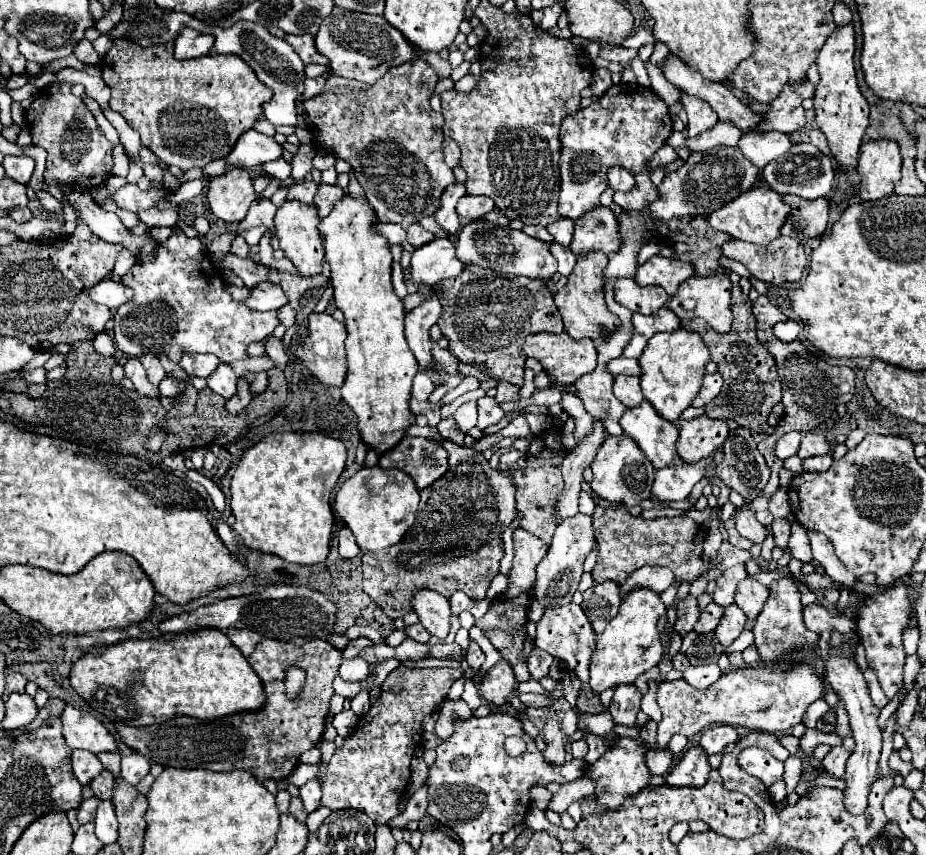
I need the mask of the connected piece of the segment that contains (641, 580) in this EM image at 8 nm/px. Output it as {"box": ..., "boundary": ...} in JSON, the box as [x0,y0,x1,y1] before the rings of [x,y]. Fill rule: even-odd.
{"box":[621,566,673,596],"boundary":[[[643,566],[639,570],[635,570],[635,574],[631,574],[627,578],[627,582],[621,586],[621,596],[627,596],[629,592],[637,590],[637,588],[649,588],[653,592],[663,592],[671,586],[673,582],[673,572],[663,568],[663,566]]]}

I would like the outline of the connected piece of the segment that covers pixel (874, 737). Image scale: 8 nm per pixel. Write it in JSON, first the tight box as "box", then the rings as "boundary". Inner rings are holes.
{"box":[825,654,881,814],"boundary":[[[829,654],[829,660],[825,662],[825,676],[831,682],[835,694],[845,702],[845,708],[847,708],[849,720],[851,720],[851,728],[853,728],[853,740],[857,744],[855,752],[847,760],[847,776],[845,776],[847,788],[843,790],[843,796],[845,796],[843,802],[845,802],[847,812],[863,814],[867,810],[869,790],[877,778],[877,760],[881,754],[881,730],[877,726],[877,718],[879,718],[881,710],[871,704],[865,678],[859,672],[853,658],[835,658]]]}

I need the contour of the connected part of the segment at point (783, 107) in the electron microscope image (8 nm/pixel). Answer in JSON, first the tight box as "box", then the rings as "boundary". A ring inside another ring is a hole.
{"box":[763,80,815,134],"boundary":[[[805,80],[799,84],[789,84],[783,88],[783,94],[771,102],[771,110],[767,112],[767,126],[763,130],[779,130],[791,134],[805,126],[805,108],[803,100],[813,98],[815,86]]]}

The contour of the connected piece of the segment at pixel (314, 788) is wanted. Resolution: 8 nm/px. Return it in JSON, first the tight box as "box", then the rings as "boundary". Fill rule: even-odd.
{"box":[301,778,321,812],"boundary":[[[315,778],[301,788],[301,800],[307,812],[313,812],[321,806],[321,784]]]}

